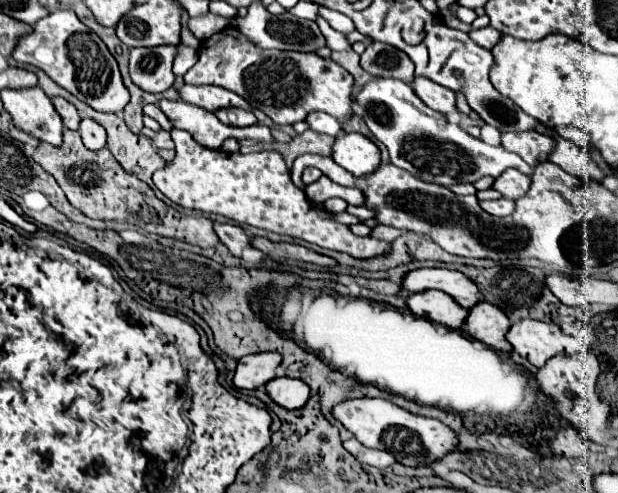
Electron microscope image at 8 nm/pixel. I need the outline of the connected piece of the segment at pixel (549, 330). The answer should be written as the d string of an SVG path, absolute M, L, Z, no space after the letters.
M522 319L522 321L512 323L506 337L510 345L514 347L514 351L536 367L542 367L550 357L562 351L572 353L572 355L582 353L582 347L578 345L578 341L562 333L556 323Z

